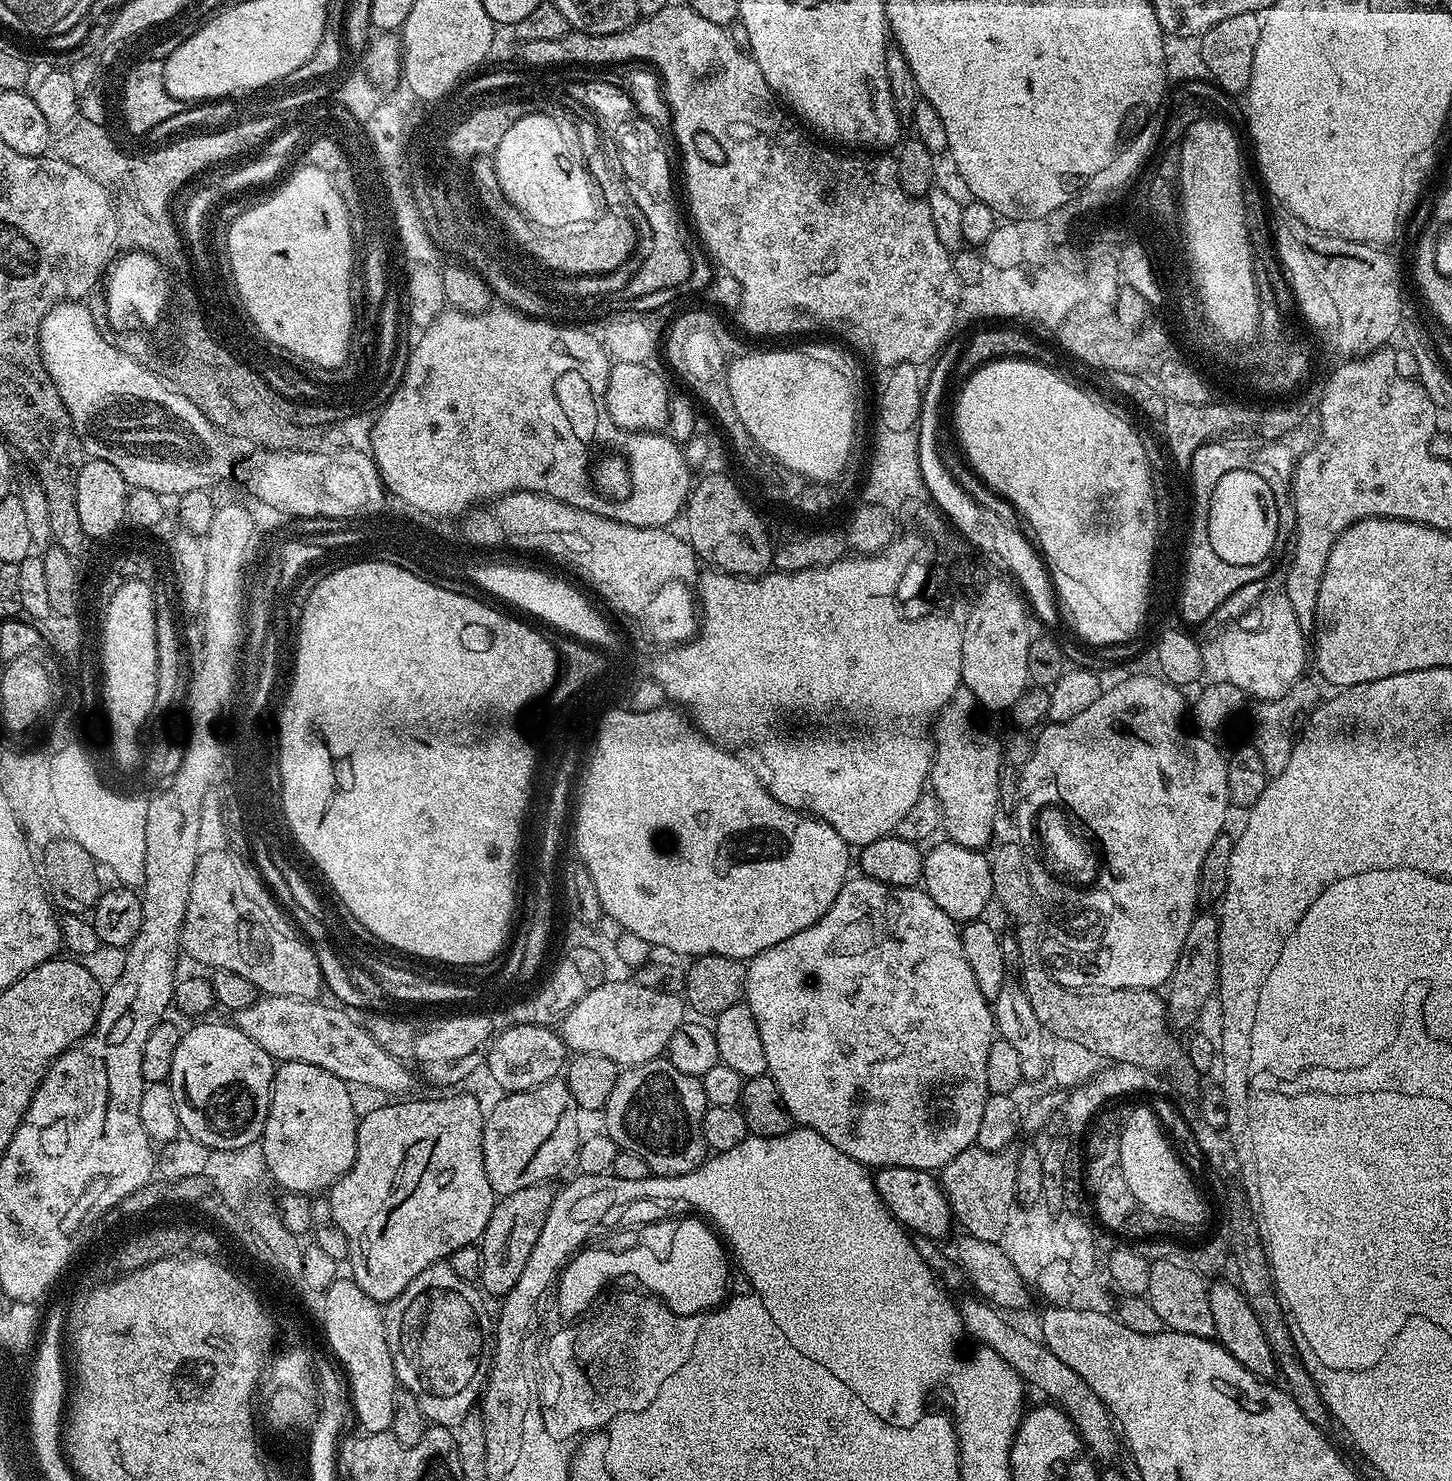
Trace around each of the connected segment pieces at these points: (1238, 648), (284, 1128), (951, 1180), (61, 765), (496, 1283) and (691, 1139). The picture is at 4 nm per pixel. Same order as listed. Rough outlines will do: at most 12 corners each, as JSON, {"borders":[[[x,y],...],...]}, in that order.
{"borders":[[[1265,591],[1220,636],[1222,676],[1256,702],[1305,675],[1306,629]],[[277,1067],[262,1145],[284,1192],[320,1194],[350,1170],[346,1081]],[[973,1146],[941,1169],[953,1219],[1001,1241],[1019,1149]],[[80,749],[52,760],[68,828],[121,885],[144,883],[147,803],[100,788]],[[548,1182],[497,1199],[478,1284],[503,1298],[522,1275],[557,1189]],[[666,1058],[621,1071],[602,1128],[649,1173],[709,1155],[703,1083]]]}

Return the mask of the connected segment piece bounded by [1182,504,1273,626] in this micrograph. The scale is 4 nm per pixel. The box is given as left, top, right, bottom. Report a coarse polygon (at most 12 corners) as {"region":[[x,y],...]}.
{"region":[[1190,504],[1184,614],[1189,625],[1215,617],[1226,598],[1272,572],[1231,564],[1204,534],[1204,504]]}

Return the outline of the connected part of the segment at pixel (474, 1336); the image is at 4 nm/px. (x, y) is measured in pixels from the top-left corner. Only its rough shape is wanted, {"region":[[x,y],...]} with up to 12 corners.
{"region":[[451,1263],[387,1301],[399,1387],[457,1429],[481,1399],[494,1320]]}

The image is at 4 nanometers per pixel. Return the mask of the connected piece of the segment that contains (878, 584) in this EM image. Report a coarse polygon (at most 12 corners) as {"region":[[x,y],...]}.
{"region":[[906,538],[701,571],[670,692],[849,846],[925,795],[954,618],[892,612]]}

